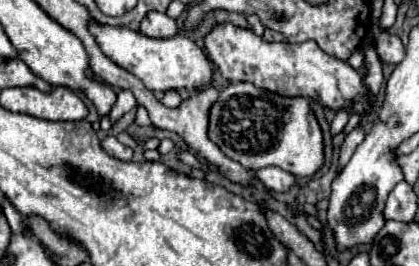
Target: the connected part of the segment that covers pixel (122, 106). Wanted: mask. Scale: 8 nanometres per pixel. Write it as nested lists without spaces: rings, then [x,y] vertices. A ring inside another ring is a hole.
[[[120,90],[118,92],[118,102],[116,102],[116,108],[112,112],[112,122],[116,122],[120,116],[124,116],[128,110],[132,110],[136,106],[136,98],[130,90]]]

